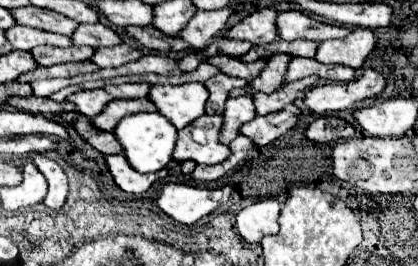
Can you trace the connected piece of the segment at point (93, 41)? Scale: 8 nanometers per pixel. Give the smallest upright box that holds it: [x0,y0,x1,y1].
[71,22,121,48]

